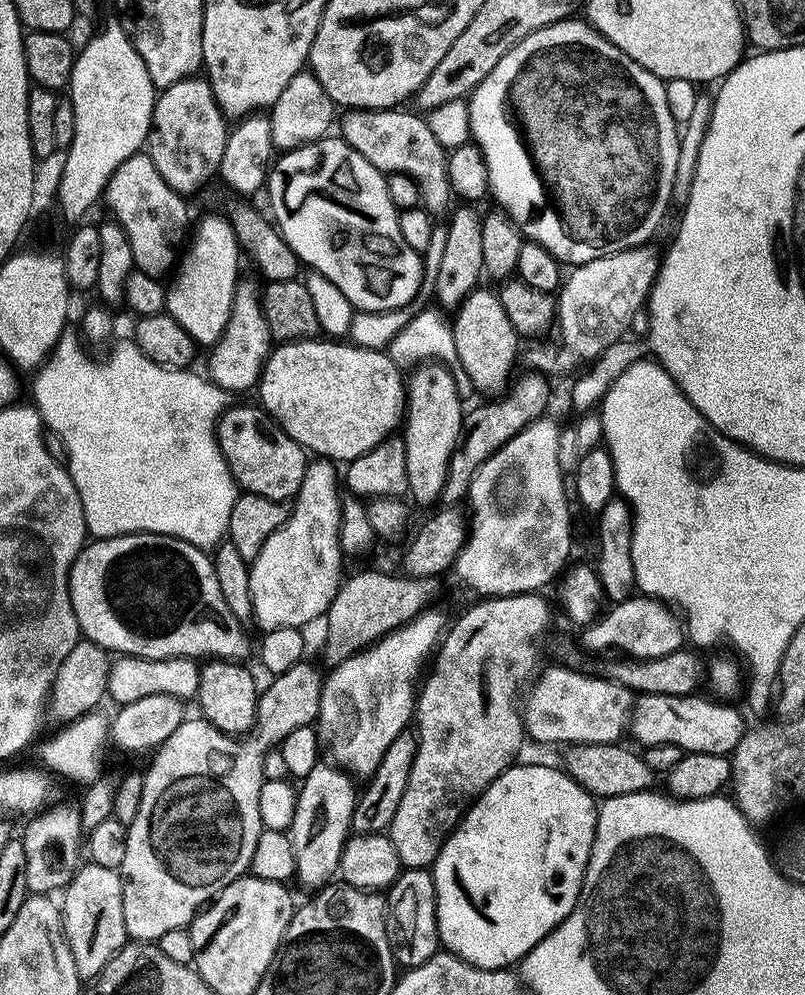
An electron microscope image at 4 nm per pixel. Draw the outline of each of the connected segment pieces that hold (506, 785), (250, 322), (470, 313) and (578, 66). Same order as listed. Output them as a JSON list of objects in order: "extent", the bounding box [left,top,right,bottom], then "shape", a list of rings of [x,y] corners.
[{"extent":[434,766,600,972],"shape":[[[513,766],[504,775],[499,776],[484,791],[484,795],[468,809],[460,822],[460,827],[449,836],[444,849],[434,865],[436,877],[436,905],[438,906],[438,930],[440,943],[451,955],[465,960],[476,968],[485,968],[491,972],[511,969],[519,965],[549,936],[580,903],[580,891],[584,888],[584,875],[592,857],[592,847],[596,841],[596,827],[600,824],[598,800],[576,783],[568,773],[559,768],[520,768]]]},{"extent":[208,279,274,396],"shape":[[[241,279],[235,292],[232,316],[219,344],[211,351],[208,378],[229,395],[235,396],[257,387],[265,361],[271,355],[274,341],[265,320],[262,288],[252,280]]]},{"extent":[452,288,522,398],"shape":[[[486,288],[477,289],[472,292],[470,298],[466,300],[456,312],[456,322],[452,324],[452,350],[456,354],[457,363],[466,370],[467,377],[470,378],[473,389],[479,394],[486,394],[488,398],[501,395],[509,385],[509,378],[518,358],[518,350],[522,345],[522,340],[517,330],[508,319],[506,310],[501,304],[497,293],[490,293]]]},{"extent":[467,18,681,266],"shape":[[[569,18],[563,20],[561,24],[551,24],[548,28],[543,28],[537,32],[530,33],[522,42],[518,42],[514,46],[514,50],[510,50],[510,54],[506,54],[506,58],[502,58],[502,62],[498,62],[498,66],[494,66],[494,74],[490,74],[488,78],[482,81],[476,87],[475,92],[472,93],[470,99],[467,101],[469,108],[469,122],[471,124],[471,139],[480,148],[481,154],[485,158],[485,164],[488,167],[488,186],[490,189],[491,199],[497,200],[499,207],[503,209],[509,220],[520,229],[525,241],[542,246],[551,256],[560,261],[561,265],[579,266],[594,262],[595,259],[606,258],[607,256],[618,255],[620,252],[630,251],[632,248],[640,248],[644,245],[651,245],[652,239],[656,231],[664,224],[664,219],[668,216],[668,210],[673,207],[672,195],[674,194],[675,175],[678,174],[678,162],[681,142],[681,129],[671,113],[670,102],[667,101],[667,88],[668,85],[663,80],[659,80],[654,74],[650,74],[650,70],[646,70],[638,62],[634,62],[634,58],[630,58],[618,50],[618,46],[614,46],[614,42],[610,42],[597,32],[591,24],[585,22],[583,19],[576,20],[577,18]]]}]

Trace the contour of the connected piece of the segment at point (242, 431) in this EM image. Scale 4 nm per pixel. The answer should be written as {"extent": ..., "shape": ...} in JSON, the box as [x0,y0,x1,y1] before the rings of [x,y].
{"extent":[218,406,309,504],"shape":[[[232,406],[220,417],[218,439],[222,454],[230,466],[232,477],[247,495],[270,498],[279,504],[295,501],[306,478],[309,453],[273,423],[263,407],[255,407]]]}

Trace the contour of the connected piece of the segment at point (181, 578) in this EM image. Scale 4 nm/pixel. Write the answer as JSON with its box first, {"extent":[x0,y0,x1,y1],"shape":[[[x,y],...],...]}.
{"extent":[68,533,254,662],"shape":[[[136,533],[134,535],[115,536],[113,539],[91,541],[86,544],[75,560],[71,568],[68,581],[68,589],[71,594],[71,604],[74,606],[75,617],[78,618],[81,635],[92,644],[98,645],[104,651],[131,659],[142,659],[150,661],[175,660],[175,659],[195,659],[214,660],[220,659],[224,662],[238,661],[246,662],[254,648],[244,632],[245,625],[237,620],[233,612],[229,609],[229,604],[222,595],[222,586],[218,582],[215,561],[205,550],[194,547],[193,544],[186,543],[182,539],[176,539],[168,535],[150,535],[148,533]]]}

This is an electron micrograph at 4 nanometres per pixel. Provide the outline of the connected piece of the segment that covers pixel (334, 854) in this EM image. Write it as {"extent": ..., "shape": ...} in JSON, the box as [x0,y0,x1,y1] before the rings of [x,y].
{"extent":[290,762,358,890],"shape":[[[324,762],[317,764],[316,769],[302,781],[302,787],[296,797],[294,822],[290,829],[294,854],[296,855],[295,879],[300,880],[302,887],[313,888],[313,890],[326,888],[337,879],[344,847],[354,830],[352,819],[358,799],[358,788],[352,785],[354,783],[353,777],[339,767],[330,766],[327,768],[326,764]]]}

